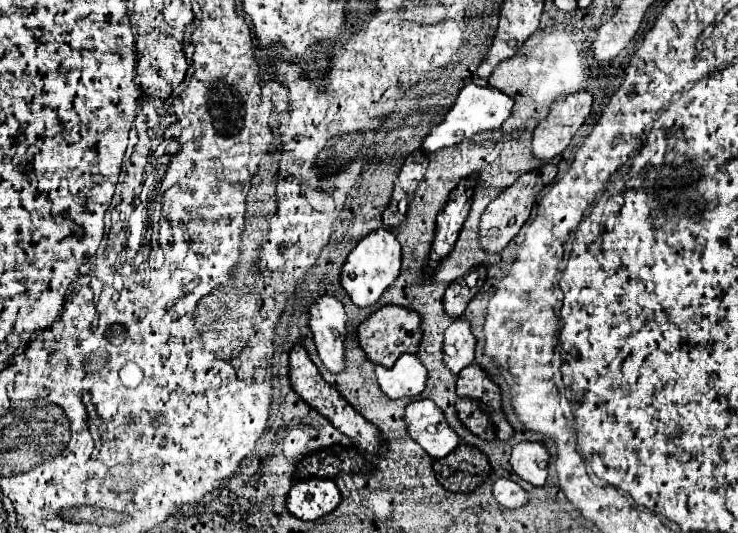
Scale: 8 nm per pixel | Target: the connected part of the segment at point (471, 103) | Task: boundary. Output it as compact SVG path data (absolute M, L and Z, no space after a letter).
M465 84L453 106L449 108L449 112L441 118L441 122L437 126L431 128L431 132L425 136L421 150L431 154L435 150L441 150L445 146L453 146L465 138L471 138L473 134L481 132L481 130L493 130L499 128L509 116L511 116L511 108L513 108L513 98L509 98L507 94L499 94L499 90L493 90L489 86L475 86L475 84Z

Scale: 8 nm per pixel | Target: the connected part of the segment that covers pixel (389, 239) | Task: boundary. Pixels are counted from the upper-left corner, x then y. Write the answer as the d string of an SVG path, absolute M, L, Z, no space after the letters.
M377 228L371 234L367 234L347 256L341 268L341 286L345 288L353 304L357 304L359 308L373 306L387 290L387 286L399 276L399 268L401 268L401 246L397 238L393 236L393 232Z

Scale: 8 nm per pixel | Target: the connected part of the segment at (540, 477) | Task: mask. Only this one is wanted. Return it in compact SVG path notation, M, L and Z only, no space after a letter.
M519 442L513 446L509 464L513 472L531 486L543 486L547 480L547 448L539 442Z

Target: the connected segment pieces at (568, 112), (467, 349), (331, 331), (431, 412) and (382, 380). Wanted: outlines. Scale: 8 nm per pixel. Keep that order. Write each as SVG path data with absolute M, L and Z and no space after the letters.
M585 90L573 96L557 98L551 104L547 118L541 120L533 130L533 158L551 160L559 156L589 116L591 102L593 98Z
M457 318L447 330L443 340L443 364L453 372L459 374L465 366L471 364L475 352L475 338L469 330L469 322Z
M321 296L317 302L309 306L309 328L313 334L313 342L317 346L321 362L333 372L341 372L343 364L343 340L345 340L345 324L347 314L343 304L335 296Z
M413 400L403 414L405 430L431 458L445 458L461 442L449 428L445 416L429 400Z
M403 354L393 368L377 366L377 384L387 398L413 398L425 388L427 374L415 354Z

